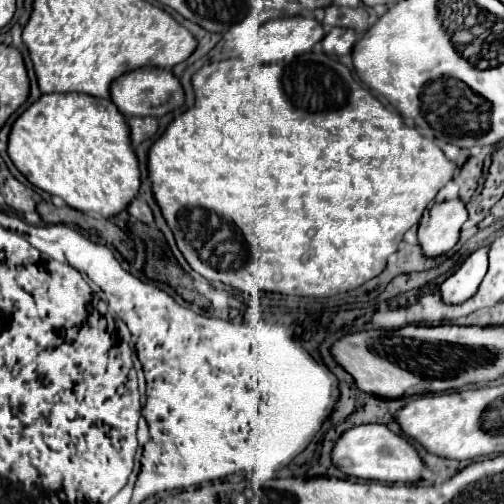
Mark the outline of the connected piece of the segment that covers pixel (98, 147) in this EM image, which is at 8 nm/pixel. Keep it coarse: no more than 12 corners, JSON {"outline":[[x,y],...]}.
{"outline":[[43,94],[9,158],[37,188],[103,218],[141,188],[111,100]]}

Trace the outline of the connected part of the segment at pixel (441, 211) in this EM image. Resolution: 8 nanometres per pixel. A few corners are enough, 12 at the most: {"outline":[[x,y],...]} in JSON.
{"outline":[[461,200],[433,204],[417,238],[437,258],[457,240],[467,210]]}

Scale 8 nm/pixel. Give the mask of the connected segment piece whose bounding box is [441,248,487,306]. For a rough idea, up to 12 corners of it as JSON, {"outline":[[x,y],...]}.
{"outline":[[487,248],[441,284],[445,304],[463,304],[487,272]]}

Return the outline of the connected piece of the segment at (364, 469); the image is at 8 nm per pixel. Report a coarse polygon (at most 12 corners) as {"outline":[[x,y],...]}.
{"outline":[[385,424],[347,430],[333,462],[355,478],[405,484],[427,468]]}

